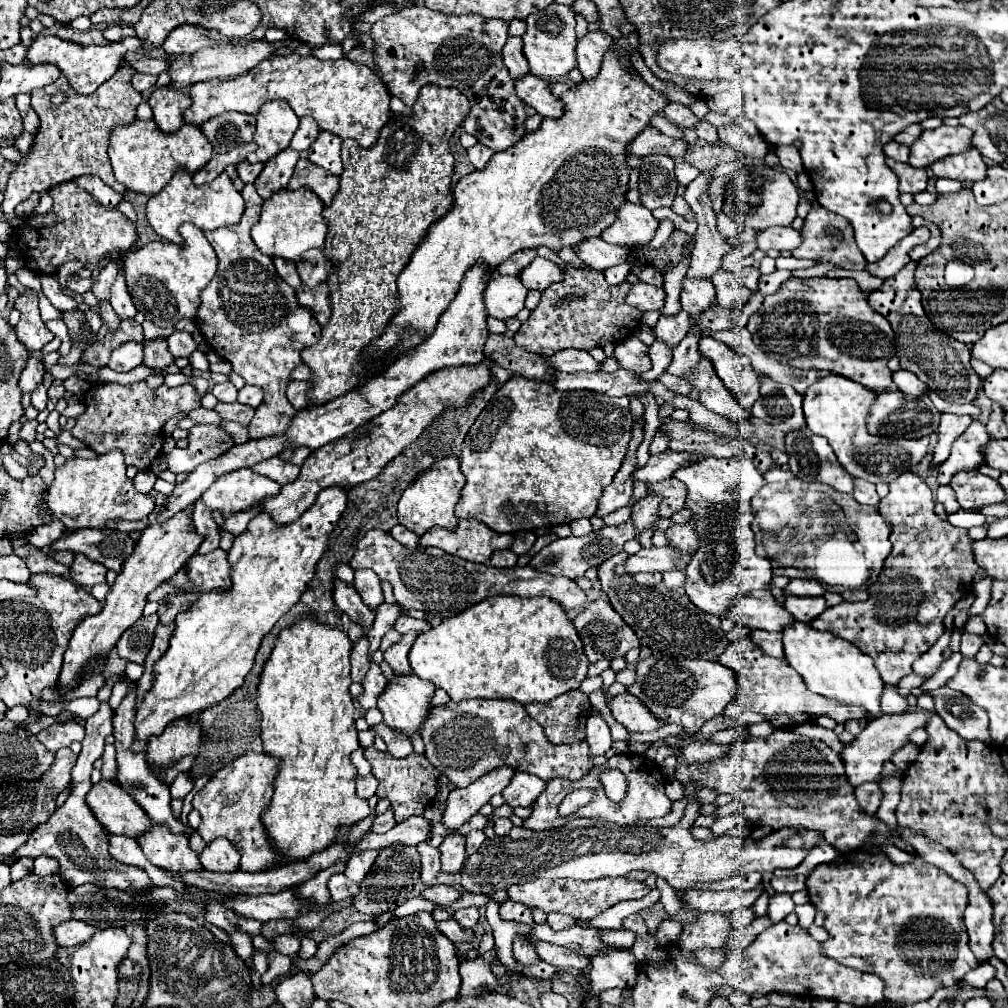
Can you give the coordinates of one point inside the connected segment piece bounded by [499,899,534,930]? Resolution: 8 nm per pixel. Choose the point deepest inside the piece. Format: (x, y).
(509, 910)

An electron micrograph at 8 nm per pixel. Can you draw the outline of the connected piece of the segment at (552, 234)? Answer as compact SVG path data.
M635 32L627 38L617 40L613 44L613 52L605 56L597 78L583 80L561 96L561 100L565 102L565 112L559 120L543 120L539 130L525 134L525 138L519 140L513 148L493 154L485 170L475 170L457 182L457 186L453 188L455 204L451 212L429 228L425 240L417 246L411 262L399 276L399 310L391 318L385 334L369 346L369 358L385 354L389 348L399 344L401 332L407 328L421 330L425 336L429 336L435 330L439 316L455 298L465 270L477 260L485 260L489 268L495 270L517 250L547 246L557 252L565 246L573 248L585 238L601 236L609 222L615 222L617 210L625 202L625 192L629 190L629 168L625 166L627 144L639 132L643 132L649 126L651 118L669 102L663 94L649 88L637 72L627 72L621 66L619 52L629 56L629 52L637 48L639 38Z

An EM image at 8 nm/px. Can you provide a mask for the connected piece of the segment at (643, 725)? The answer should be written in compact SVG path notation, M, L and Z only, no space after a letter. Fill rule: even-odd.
M623 692L615 696L609 704L609 710L617 722L621 722L629 732L647 732L657 730L663 726L661 720L657 720L641 702L639 698Z

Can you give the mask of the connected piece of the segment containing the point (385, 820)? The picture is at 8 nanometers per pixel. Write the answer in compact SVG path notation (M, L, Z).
M389 808L385 814L375 816L373 824L371 824L371 832L375 834L385 834L387 830L391 830L395 826L395 818L393 818L393 810Z

